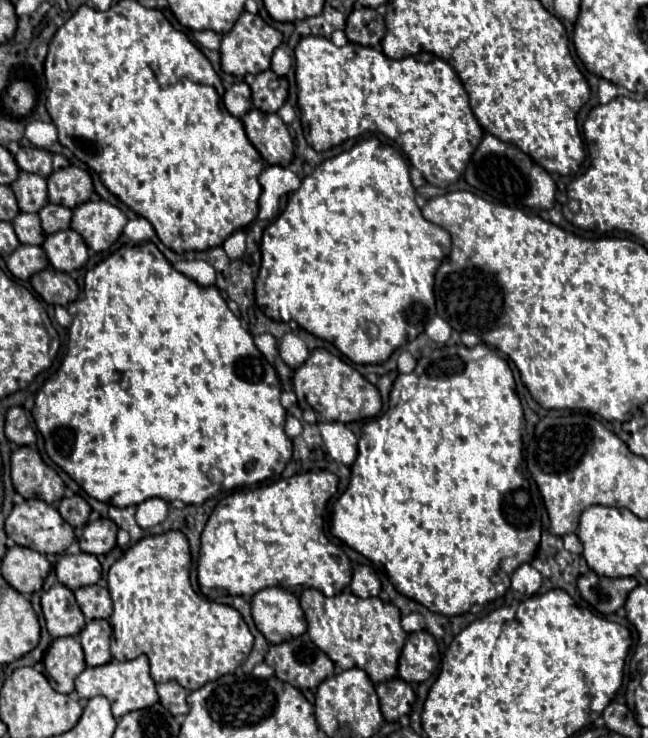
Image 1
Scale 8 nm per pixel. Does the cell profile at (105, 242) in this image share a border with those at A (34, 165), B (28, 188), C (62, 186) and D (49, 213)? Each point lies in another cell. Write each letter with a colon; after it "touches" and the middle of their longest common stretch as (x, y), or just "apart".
A: apart
B: apart
C: touches (83, 202)
D: touches (71, 217)

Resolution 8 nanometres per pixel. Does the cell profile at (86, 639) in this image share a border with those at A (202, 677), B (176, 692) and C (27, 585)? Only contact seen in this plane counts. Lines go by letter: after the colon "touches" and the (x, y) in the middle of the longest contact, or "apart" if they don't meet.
A: touches (110, 638)
B: apart
C: apart

